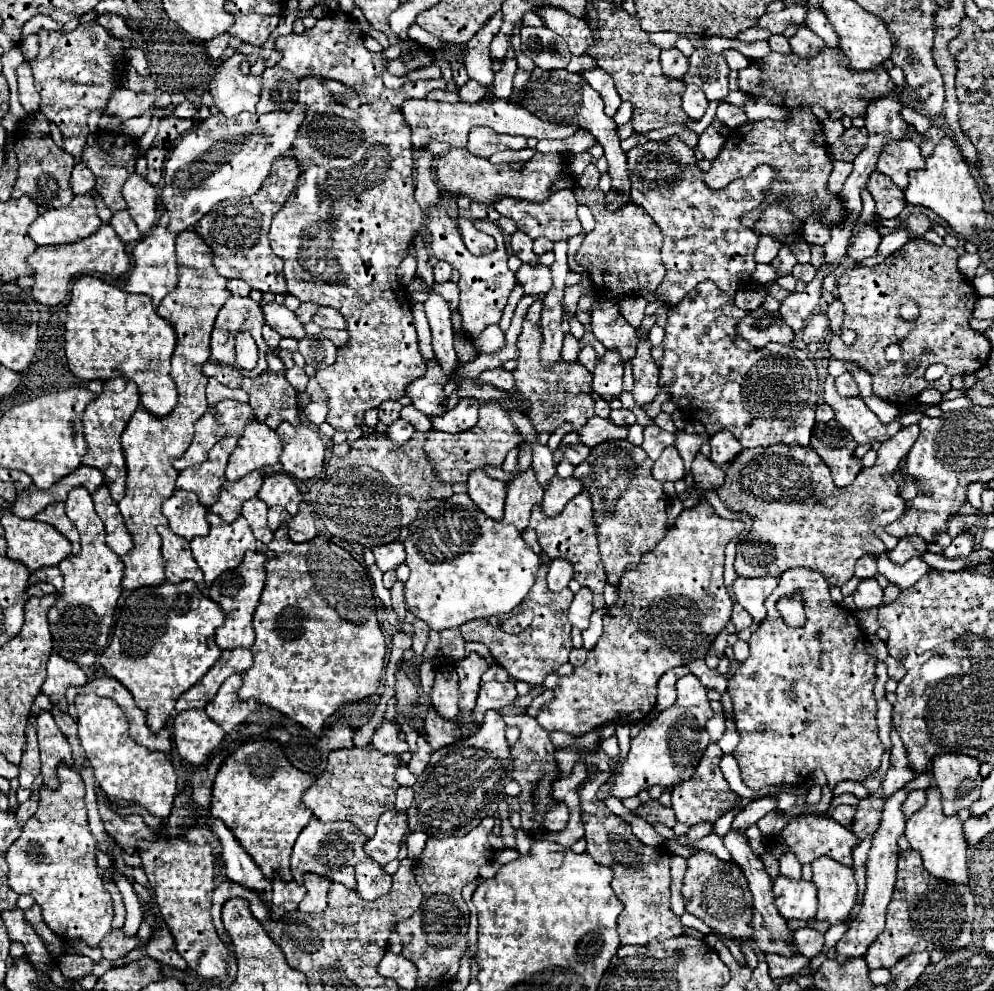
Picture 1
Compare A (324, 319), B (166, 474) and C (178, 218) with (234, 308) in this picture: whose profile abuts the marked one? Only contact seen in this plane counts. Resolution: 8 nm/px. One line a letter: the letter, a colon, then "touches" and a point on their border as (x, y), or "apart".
A: apart
B: touches (213, 326)
C: apart

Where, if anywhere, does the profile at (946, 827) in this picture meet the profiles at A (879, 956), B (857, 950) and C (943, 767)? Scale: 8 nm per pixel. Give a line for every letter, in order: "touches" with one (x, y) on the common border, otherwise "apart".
A: touches (930, 872)
B: touches (905, 825)
C: touches (941, 803)

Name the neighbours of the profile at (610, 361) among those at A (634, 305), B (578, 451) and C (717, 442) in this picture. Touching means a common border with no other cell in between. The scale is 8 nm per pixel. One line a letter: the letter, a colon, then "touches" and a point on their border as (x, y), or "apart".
A: apart
B: apart
C: apart

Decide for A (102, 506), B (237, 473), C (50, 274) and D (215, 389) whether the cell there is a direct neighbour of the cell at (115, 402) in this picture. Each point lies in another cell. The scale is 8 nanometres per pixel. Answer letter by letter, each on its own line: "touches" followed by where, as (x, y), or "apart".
A: touches (109, 494)
B: apart
C: apart
D: apart

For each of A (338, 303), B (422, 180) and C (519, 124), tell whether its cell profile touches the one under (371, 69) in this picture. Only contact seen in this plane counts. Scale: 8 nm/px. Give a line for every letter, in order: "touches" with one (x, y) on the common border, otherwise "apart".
A: touches (384, 101)
B: apart
C: touches (411, 98)

